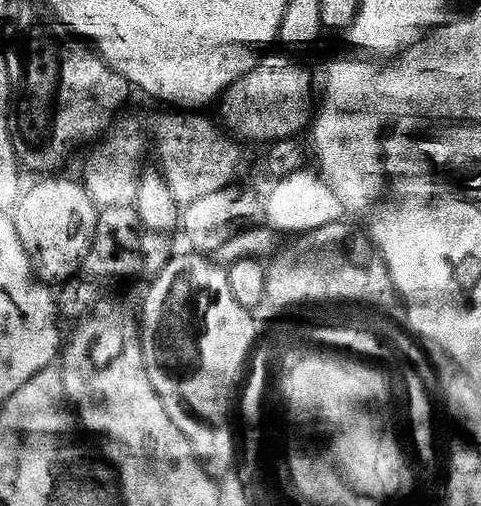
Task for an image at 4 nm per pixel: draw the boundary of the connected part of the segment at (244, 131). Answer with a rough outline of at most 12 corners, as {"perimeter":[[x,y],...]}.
{"perimeter":[[262,54],[222,89],[217,119],[243,141],[288,140],[312,119],[316,80]]}

